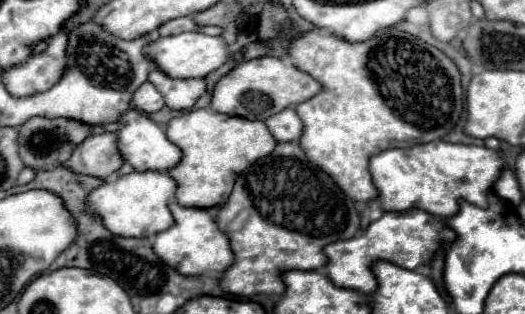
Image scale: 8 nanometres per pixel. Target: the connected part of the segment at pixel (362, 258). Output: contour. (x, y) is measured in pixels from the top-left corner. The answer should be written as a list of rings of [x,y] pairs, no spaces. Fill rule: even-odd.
[[[404,210],[404,212],[384,212],[384,216],[372,222],[364,232],[360,232],[352,240],[340,240],[328,244],[324,254],[328,256],[328,276],[340,288],[360,290],[364,294],[374,294],[378,282],[374,278],[372,266],[378,260],[392,262],[406,270],[416,270],[418,266],[430,264],[434,254],[442,244],[452,244],[456,232],[444,222],[434,218],[424,210]]]

